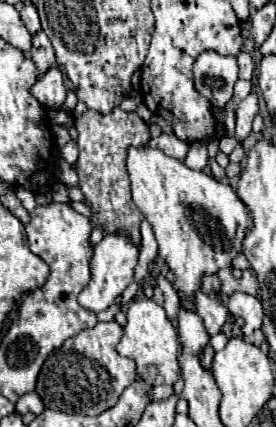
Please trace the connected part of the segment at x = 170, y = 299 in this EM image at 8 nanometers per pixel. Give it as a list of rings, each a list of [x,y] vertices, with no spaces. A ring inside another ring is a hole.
[[[159,275],[159,277],[157,277],[157,287],[163,291],[163,308],[168,318],[172,321],[176,320],[180,307],[180,300],[179,297],[177,297],[177,291],[175,291],[175,289],[173,289],[173,285],[165,279],[165,275]]]

